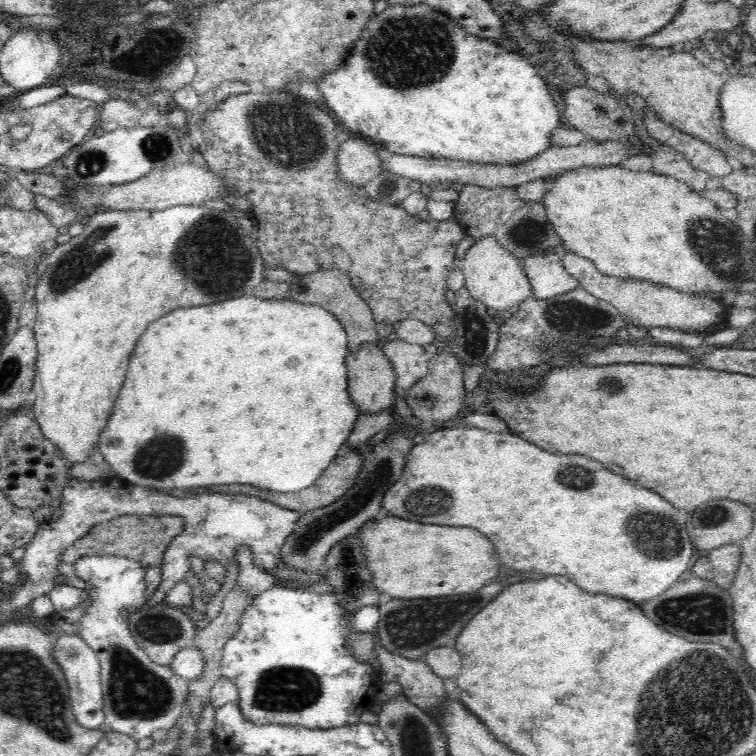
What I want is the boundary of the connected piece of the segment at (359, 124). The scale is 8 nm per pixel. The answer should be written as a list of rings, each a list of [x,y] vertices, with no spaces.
[[[394,3],[389,4],[384,12],[374,13],[367,20],[360,36],[353,42],[342,66],[334,68],[332,72],[324,74],[318,80],[318,91],[320,91],[320,96],[324,98],[328,110],[340,118],[347,129],[361,134],[362,138],[372,140],[385,153],[403,156],[426,157],[428,159],[448,158],[478,162],[479,164],[504,164],[504,162],[520,164],[520,162],[526,162],[528,158],[534,158],[536,154],[545,151],[550,146],[550,132],[563,125],[557,103],[550,94],[547,82],[538,75],[536,69],[532,68],[527,60],[522,58],[520,52],[516,52],[516,49],[509,44],[472,34],[460,21],[428,3]]]

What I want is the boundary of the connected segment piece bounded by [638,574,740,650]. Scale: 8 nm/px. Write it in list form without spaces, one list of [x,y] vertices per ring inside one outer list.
[[[686,575],[676,582],[664,594],[659,594],[652,600],[644,600],[638,606],[642,612],[660,624],[662,628],[668,628],[670,632],[676,632],[676,636],[684,636],[686,640],[700,640],[700,642],[716,642],[724,644],[724,648],[738,650],[740,644],[736,642],[736,632],[733,624],[733,604],[727,591],[720,591],[713,580],[702,579],[692,575]]]

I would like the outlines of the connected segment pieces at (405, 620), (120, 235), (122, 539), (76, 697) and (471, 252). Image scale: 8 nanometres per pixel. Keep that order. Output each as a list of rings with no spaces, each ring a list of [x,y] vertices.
[[[492,582],[484,586],[480,592],[468,598],[462,596],[446,596],[446,598],[422,598],[422,600],[390,600],[380,604],[380,624],[374,632],[378,644],[390,654],[402,656],[408,660],[418,660],[429,651],[448,646],[456,640],[456,636],[464,630],[468,620],[472,620],[486,604],[490,604],[508,584],[506,582]]]
[[[192,205],[156,212],[99,210],[84,220],[84,232],[80,236],[52,248],[47,256],[47,268],[37,279],[34,298],[38,358],[32,386],[36,398],[29,412],[40,423],[44,437],[56,445],[68,464],[84,463],[92,450],[98,448],[100,431],[126,380],[130,356],[148,324],[180,304],[210,304],[252,294],[252,288],[264,280],[266,269],[253,233],[249,233],[248,222],[229,211]]]
[[[121,514],[97,522],[94,526],[61,554],[61,562],[72,564],[76,557],[90,553],[116,553],[132,557],[148,568],[163,562],[165,546],[181,531],[183,520],[179,516],[154,516],[146,514]]]
[[[58,634],[52,644],[51,659],[61,668],[70,686],[72,708],[76,712],[78,723],[86,728],[98,729],[105,723],[103,708],[103,690],[100,674],[100,661],[94,650],[79,634]]]
[[[486,236],[477,240],[465,253],[457,265],[465,276],[465,286],[476,300],[483,302],[488,308],[497,310],[513,310],[521,300],[533,295],[532,285],[524,271],[523,261],[508,251],[494,236]]]

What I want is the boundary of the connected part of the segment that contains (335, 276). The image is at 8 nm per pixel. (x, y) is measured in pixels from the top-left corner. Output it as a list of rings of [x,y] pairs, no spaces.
[[[318,270],[307,273],[291,273],[290,284],[287,294],[296,301],[302,303],[314,303],[322,305],[324,309],[336,315],[347,332],[347,341],[349,350],[355,351],[362,343],[377,342],[379,338],[376,330],[376,319],[368,301],[356,292],[356,288],[352,286],[352,280],[348,276],[348,272],[344,270]]]

